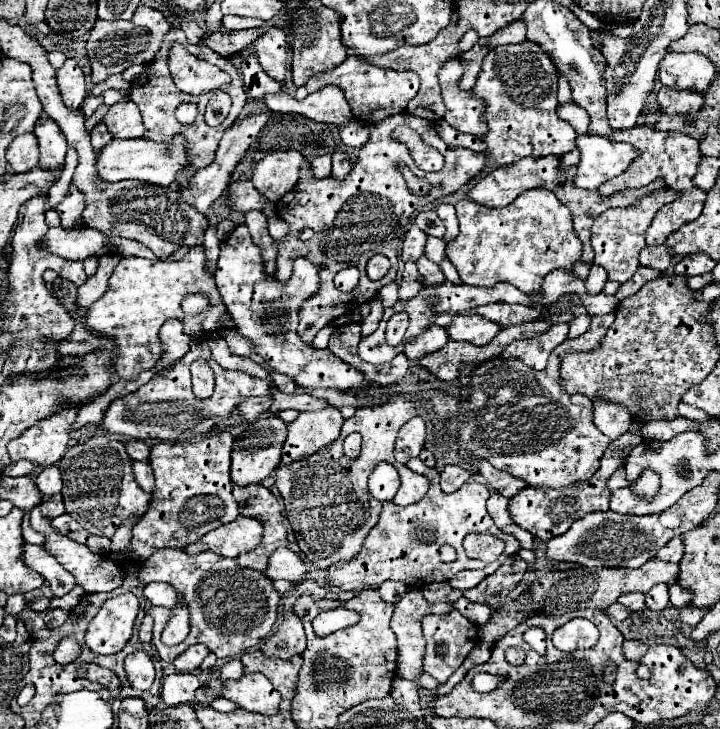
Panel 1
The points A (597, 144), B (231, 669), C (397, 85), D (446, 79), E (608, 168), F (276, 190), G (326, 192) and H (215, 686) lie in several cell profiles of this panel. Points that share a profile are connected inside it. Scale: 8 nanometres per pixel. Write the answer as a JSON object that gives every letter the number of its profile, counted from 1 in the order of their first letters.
{"A":1,"B":2,"C":3,"D":4,"E":1,"F":5,"G":6,"H":7}

